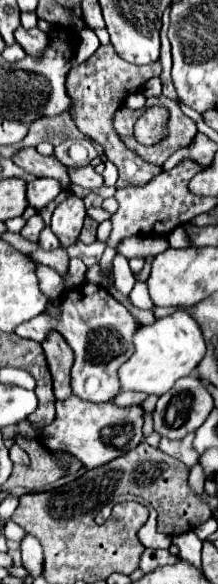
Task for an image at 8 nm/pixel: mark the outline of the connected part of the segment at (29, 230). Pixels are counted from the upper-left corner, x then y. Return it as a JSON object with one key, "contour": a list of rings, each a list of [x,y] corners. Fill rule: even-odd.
{"contour":[[[36,213],[36,215],[32,215],[32,217],[26,221],[26,225],[22,227],[20,235],[36,243],[36,241],[38,241],[38,235],[40,235],[40,231],[42,231],[44,227],[46,227],[46,225],[44,225],[44,221],[42,221],[40,213]]]}

